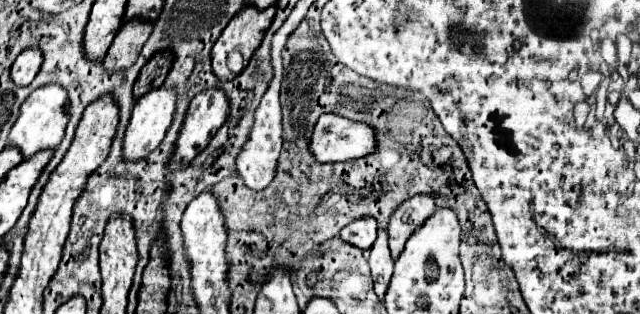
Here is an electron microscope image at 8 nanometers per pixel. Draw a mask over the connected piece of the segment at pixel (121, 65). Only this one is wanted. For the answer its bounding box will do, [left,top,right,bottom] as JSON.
[102,19,152,71]

